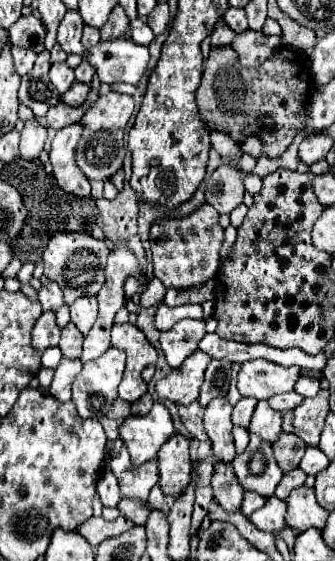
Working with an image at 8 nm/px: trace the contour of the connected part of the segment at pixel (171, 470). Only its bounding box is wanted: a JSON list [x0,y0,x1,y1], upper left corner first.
[158,433,192,497]

